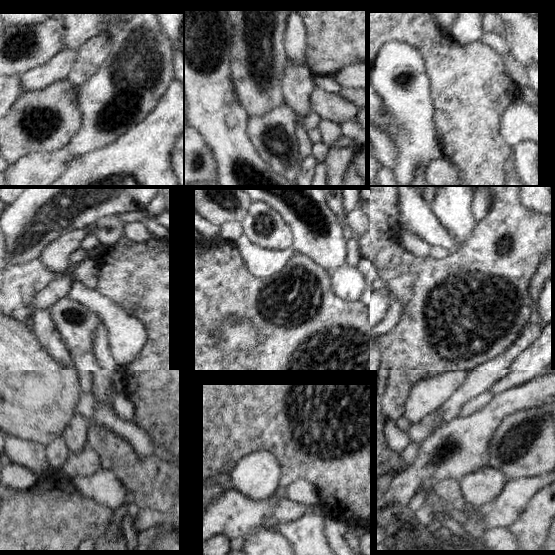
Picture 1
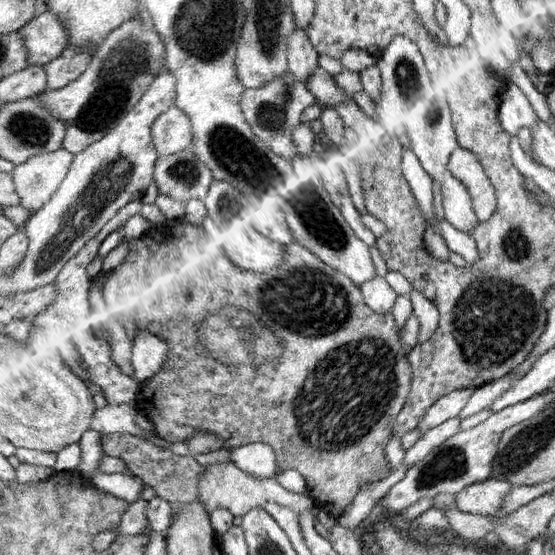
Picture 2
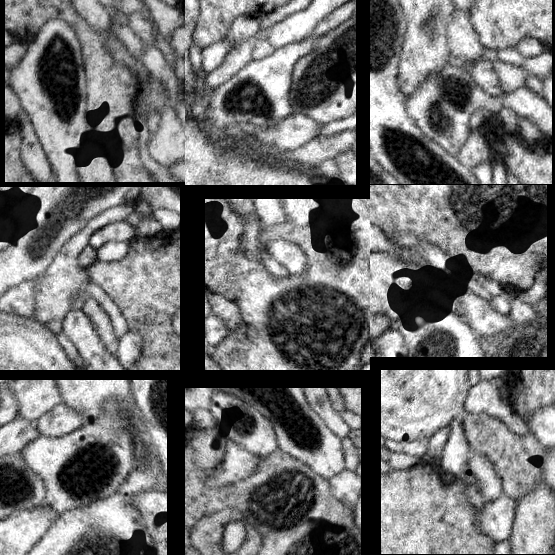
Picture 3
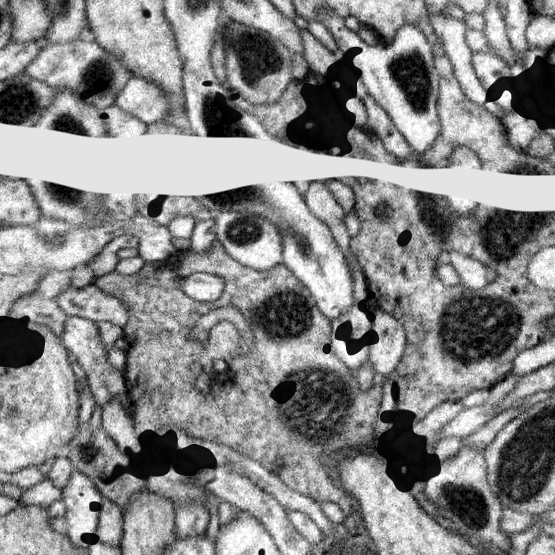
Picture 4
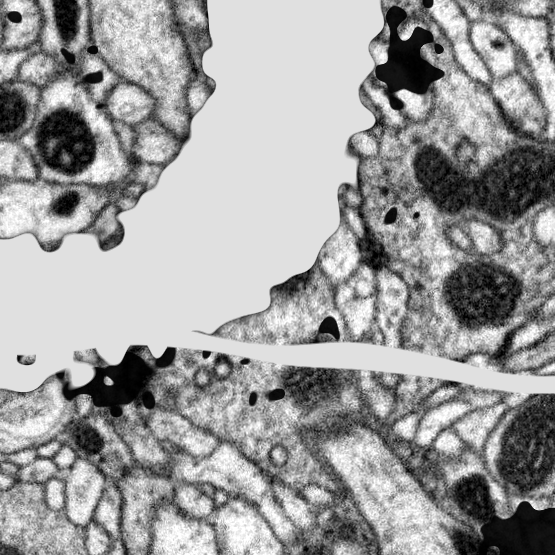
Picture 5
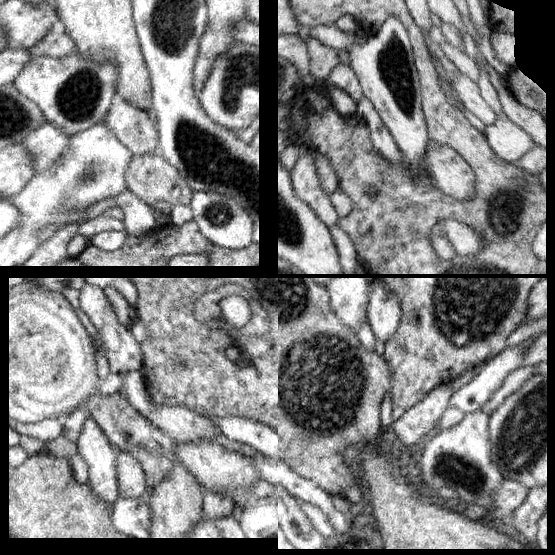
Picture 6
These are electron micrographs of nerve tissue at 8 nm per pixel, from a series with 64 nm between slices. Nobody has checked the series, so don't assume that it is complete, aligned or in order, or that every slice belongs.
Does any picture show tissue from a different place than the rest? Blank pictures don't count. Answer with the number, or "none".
none

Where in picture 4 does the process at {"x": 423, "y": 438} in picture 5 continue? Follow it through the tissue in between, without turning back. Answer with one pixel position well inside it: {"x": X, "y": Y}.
{"x": 469, "y": 420}

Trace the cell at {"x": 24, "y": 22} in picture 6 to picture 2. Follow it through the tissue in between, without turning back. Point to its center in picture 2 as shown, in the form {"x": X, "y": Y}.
{"x": 44, "y": 39}

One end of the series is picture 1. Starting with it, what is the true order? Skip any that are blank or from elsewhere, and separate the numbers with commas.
1, 2, 3, 6, 4, 5

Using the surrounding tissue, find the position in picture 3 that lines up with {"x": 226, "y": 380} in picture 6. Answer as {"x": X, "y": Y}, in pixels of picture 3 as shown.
{"x": 389, "y": 193}

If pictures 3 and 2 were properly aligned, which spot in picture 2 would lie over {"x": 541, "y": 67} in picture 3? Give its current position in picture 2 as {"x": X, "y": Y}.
{"x": 362, "y": 78}

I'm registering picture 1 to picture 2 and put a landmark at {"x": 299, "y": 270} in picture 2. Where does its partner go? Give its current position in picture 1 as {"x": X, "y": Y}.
{"x": 289, "y": 269}

